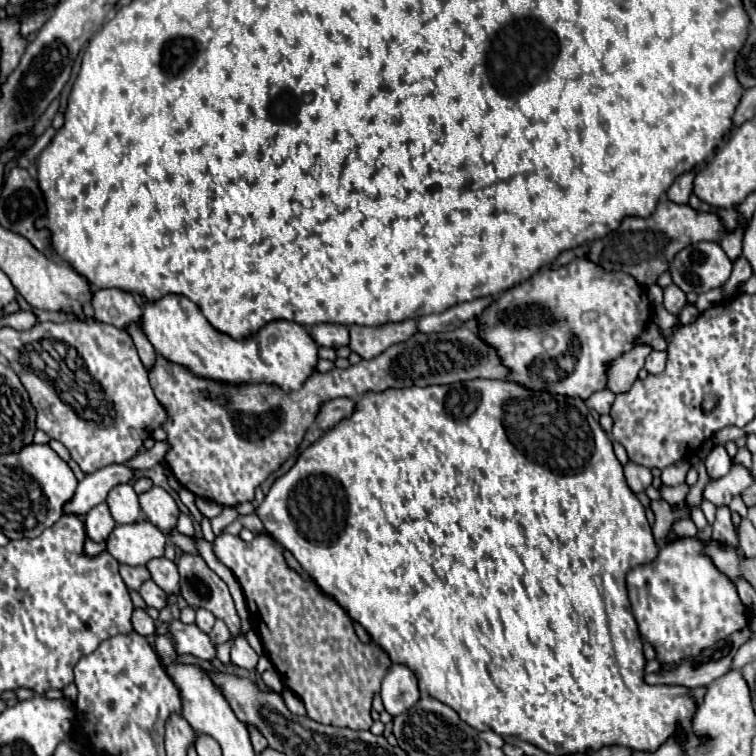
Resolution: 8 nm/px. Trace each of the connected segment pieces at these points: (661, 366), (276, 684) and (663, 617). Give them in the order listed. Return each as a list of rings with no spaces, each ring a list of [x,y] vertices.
[[[651,350],[651,354],[645,360],[645,368],[649,374],[661,374],[665,370],[665,362],[667,362],[667,352]]]
[[[275,670],[263,672],[261,678],[263,678],[263,682],[265,682],[267,688],[271,688],[271,690],[275,690],[275,692],[283,692],[285,686],[283,686],[283,682],[281,682],[281,678],[279,678],[279,674],[277,674]]]
[[[675,538],[659,548],[659,554],[653,562],[641,564],[627,572],[627,592],[639,634],[655,648],[661,670],[677,668],[685,658],[697,656],[701,650],[713,646],[733,632],[743,630],[749,624],[751,614],[739,598],[735,582],[713,564],[703,548],[705,544],[699,538]]]

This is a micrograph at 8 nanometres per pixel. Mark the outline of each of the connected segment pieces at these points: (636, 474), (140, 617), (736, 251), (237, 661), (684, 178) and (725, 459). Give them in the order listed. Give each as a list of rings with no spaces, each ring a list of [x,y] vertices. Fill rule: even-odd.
[[[629,462],[625,466],[625,480],[629,484],[629,488],[639,494],[643,492],[647,486],[651,486],[651,470],[643,468],[643,466],[635,466],[635,462]]]
[[[135,608],[135,610],[133,610],[131,624],[133,624],[133,630],[141,634],[141,636],[149,636],[149,634],[155,632],[155,622],[153,622],[153,618],[151,618],[145,610],[141,610],[141,608]]]
[[[731,232],[731,234],[727,234],[725,238],[721,238],[721,248],[723,248],[723,252],[727,254],[727,258],[731,260],[731,262],[735,262],[739,256],[741,256],[741,240],[743,236],[741,236],[741,232]]]
[[[237,636],[233,646],[231,646],[231,662],[239,668],[245,670],[255,670],[259,656],[255,654],[255,650],[249,646],[249,642],[243,636]]]
[[[687,172],[687,174],[681,174],[673,184],[671,188],[667,190],[667,198],[675,204],[687,204],[689,202],[689,196],[693,192],[693,174]]]
[[[715,446],[713,452],[705,458],[705,468],[709,474],[709,480],[723,478],[731,468],[731,458],[723,446]]]

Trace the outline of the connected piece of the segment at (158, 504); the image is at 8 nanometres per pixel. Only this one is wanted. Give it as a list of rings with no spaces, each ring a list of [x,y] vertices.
[[[153,486],[151,490],[139,494],[139,506],[145,518],[151,524],[155,524],[165,536],[169,536],[179,518],[179,508],[175,500],[169,496],[169,492],[165,492],[159,486]]]

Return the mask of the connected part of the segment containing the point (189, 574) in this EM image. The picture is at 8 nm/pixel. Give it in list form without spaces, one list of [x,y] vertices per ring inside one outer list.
[[[187,554],[177,560],[179,594],[191,608],[205,608],[223,620],[233,636],[239,634],[239,616],[227,584],[205,564],[199,554]]]

